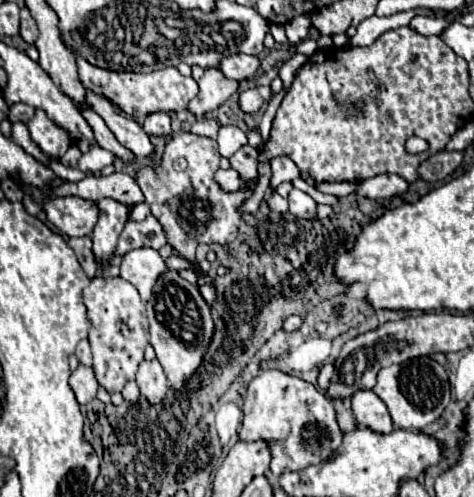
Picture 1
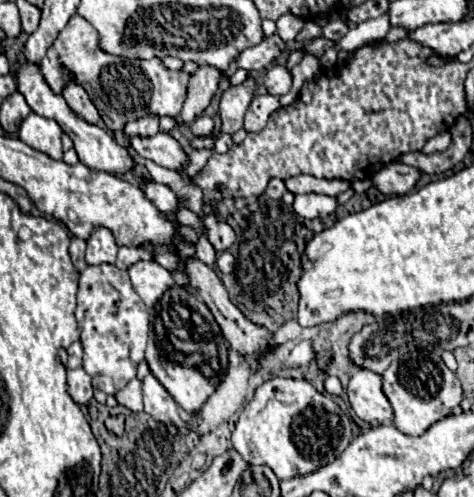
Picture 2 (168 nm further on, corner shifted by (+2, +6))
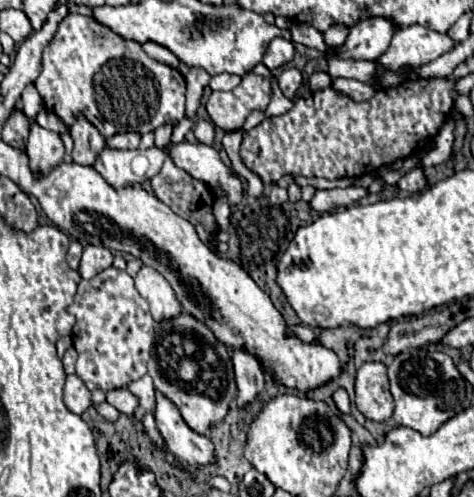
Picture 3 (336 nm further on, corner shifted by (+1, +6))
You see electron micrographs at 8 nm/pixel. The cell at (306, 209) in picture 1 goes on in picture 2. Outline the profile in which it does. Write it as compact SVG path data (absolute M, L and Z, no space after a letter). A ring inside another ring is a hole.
M302 194L294 200L294 212L302 218L326 218L334 214L338 208L338 200L334 196L322 196L322 194Z

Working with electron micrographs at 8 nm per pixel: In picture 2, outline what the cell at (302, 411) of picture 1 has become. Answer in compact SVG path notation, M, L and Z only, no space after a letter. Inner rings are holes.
M272 378L264 382L256 390L254 400L244 406L232 432L234 450L248 464L270 466L280 480L316 472L316 468L336 460L350 440L352 426L346 412L310 382L294 378Z

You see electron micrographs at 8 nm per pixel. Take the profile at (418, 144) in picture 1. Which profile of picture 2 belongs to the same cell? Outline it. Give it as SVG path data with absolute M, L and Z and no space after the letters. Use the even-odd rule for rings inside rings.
M440 132L440 134L436 134L434 138L428 140L428 144L422 148L422 152L424 154L434 154L434 152L444 152L448 146L450 146L450 140L452 140L452 136L450 136L450 132Z

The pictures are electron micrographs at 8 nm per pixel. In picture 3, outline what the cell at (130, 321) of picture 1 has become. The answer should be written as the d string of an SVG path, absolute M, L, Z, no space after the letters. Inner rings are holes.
M105 268L91 280L81 280L69 312L77 318L73 346L79 352L77 376L89 390L123 388L147 374L153 346L153 318L147 300L135 290L133 278L119 268Z

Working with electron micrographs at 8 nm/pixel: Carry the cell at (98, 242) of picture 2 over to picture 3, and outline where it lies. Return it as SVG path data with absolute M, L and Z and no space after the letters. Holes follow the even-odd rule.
M87 246L81 258L81 266L79 266L79 274L83 278L95 276L97 272L101 272L101 268L109 268L113 264L113 254L109 248L105 246Z

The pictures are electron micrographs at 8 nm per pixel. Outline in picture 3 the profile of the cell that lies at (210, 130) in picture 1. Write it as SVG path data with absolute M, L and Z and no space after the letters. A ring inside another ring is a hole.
M199 120L197 124L195 124L195 136L197 136L197 140L201 142L201 144L211 144L213 142L213 136L215 136L215 132L213 132L213 124L211 122L207 122L207 120Z

